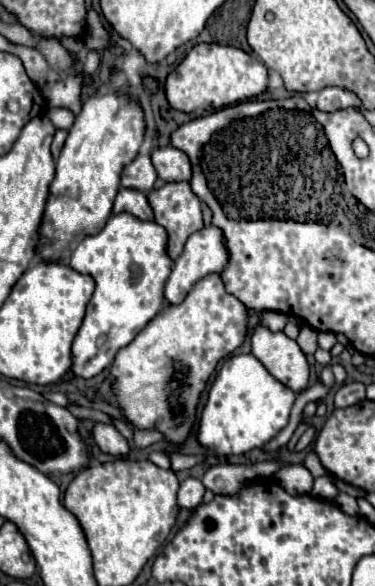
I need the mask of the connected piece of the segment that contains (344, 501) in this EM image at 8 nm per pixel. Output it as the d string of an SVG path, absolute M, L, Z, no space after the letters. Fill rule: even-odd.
M339 493L337 499L335 499L335 503L339 505L339 509L341 509L343 513L347 513L347 515L359 515L359 507L357 507L355 497L351 497L351 495L347 495L347 493Z

